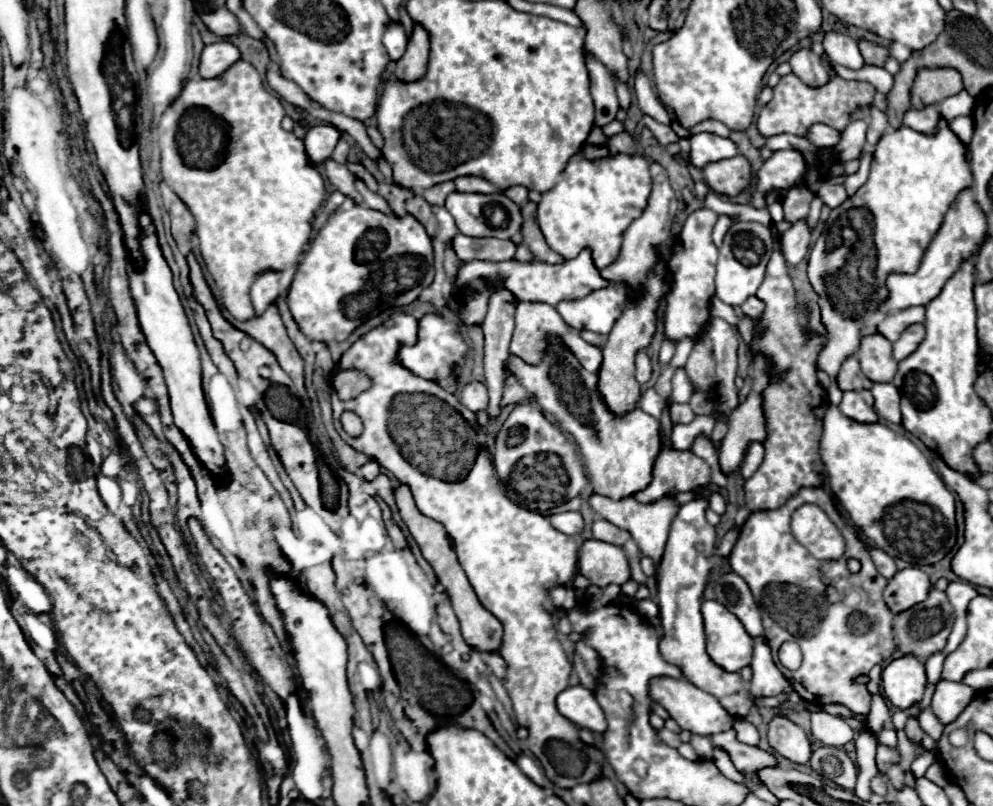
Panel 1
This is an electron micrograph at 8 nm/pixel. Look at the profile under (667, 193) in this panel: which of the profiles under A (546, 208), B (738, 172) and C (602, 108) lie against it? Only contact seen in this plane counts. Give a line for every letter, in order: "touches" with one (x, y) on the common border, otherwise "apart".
A: touches (634, 219)
B: apart
C: apart

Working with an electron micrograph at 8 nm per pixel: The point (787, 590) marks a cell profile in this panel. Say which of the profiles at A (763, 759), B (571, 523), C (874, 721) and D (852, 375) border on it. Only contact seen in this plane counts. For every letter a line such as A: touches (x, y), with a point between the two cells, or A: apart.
A: apart
B: apart
C: touches (870, 705)
D: apart

